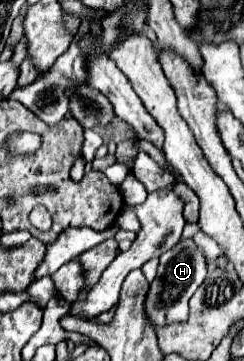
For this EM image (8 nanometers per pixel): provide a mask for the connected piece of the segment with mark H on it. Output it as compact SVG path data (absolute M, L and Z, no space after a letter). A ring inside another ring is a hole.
M193 239L177 243L177 247L169 249L165 255L159 257L159 271L153 283L149 285L149 291L145 295L145 315L153 329L163 327L165 323L185 323L189 319L189 299L201 287L207 275L207 265L203 255L193 245Z

